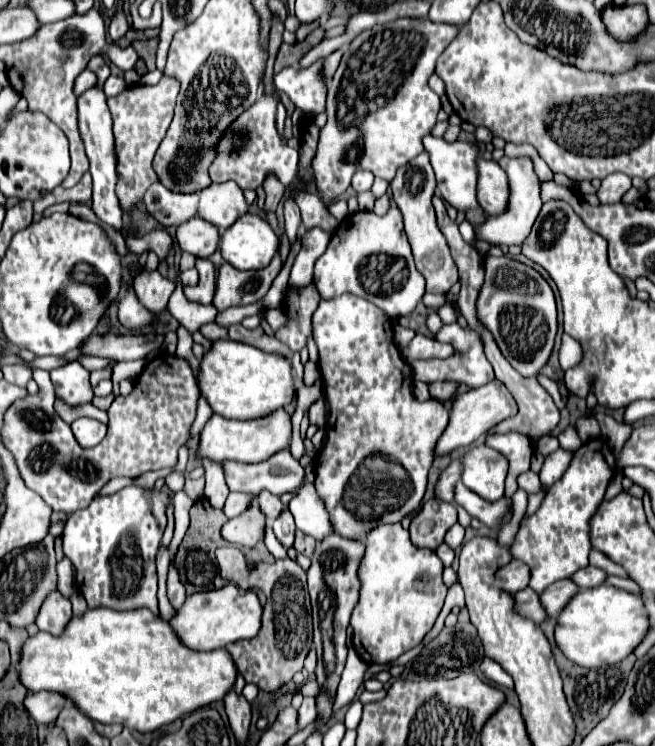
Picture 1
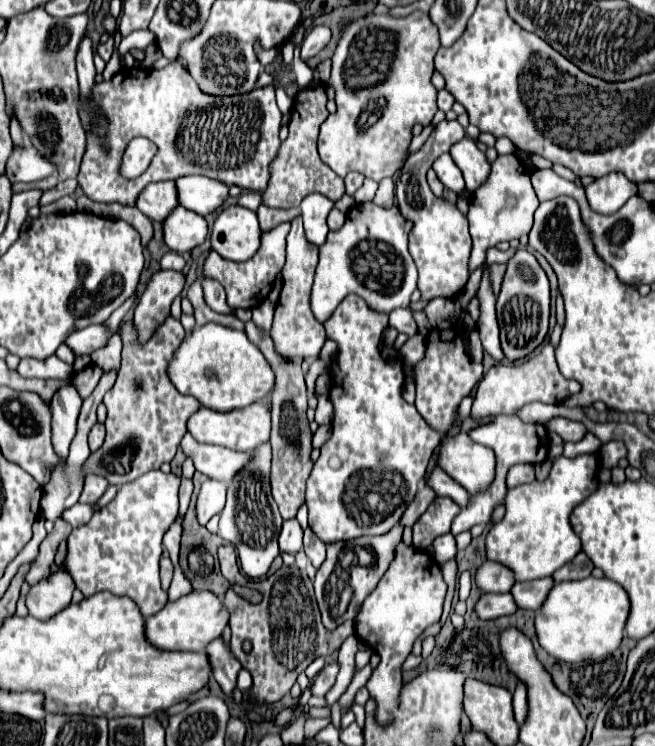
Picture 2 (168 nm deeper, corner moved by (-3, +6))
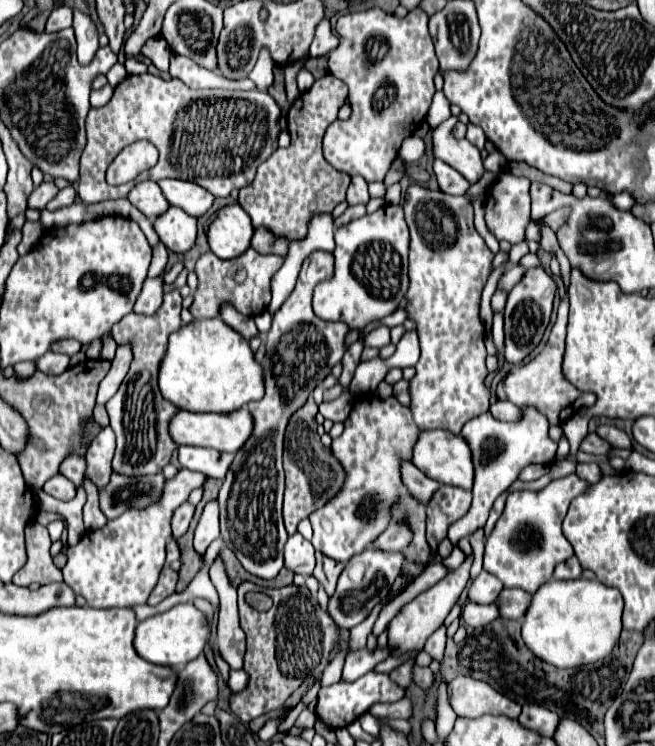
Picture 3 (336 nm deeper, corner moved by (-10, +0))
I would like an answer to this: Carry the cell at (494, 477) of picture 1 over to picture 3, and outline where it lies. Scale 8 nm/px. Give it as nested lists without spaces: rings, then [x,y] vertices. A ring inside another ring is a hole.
[[[447,430],[421,432],[413,450],[413,464],[429,478],[435,478],[441,484],[457,486],[463,490],[471,490],[471,482],[475,480],[475,466],[471,462],[471,448],[467,446],[467,440],[463,440],[461,436],[449,434]]]

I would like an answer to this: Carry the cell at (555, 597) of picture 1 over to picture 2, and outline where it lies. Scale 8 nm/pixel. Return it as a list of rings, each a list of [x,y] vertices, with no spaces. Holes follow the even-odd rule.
[[[540,578],[532,582],[516,582],[510,588],[510,594],[514,596],[514,602],[522,610],[538,610],[544,602],[544,596],[548,596],[554,580],[552,578]]]

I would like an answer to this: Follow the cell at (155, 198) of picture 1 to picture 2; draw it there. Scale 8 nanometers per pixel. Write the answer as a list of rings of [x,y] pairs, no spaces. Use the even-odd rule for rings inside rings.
[[[172,180],[152,182],[136,198],[136,208],[156,222],[162,222],[164,216],[168,216],[168,212],[174,206],[178,204],[176,204],[176,186],[172,184]]]

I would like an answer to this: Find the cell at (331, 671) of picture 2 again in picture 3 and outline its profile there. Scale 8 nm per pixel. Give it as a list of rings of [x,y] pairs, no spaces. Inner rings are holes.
[[[389,648],[385,650],[375,650],[373,654],[369,654],[367,650],[359,650],[359,652],[349,652],[345,658],[345,666],[343,666],[343,676],[341,680],[345,682],[355,682],[357,678],[361,678],[365,672],[373,670],[375,664],[379,664],[381,660],[385,660],[389,656]]]

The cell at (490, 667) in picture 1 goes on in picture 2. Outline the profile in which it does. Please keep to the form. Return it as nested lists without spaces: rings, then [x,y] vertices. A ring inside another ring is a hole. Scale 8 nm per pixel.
[[[518,686],[516,688],[516,692],[513,693],[512,697],[512,706],[513,711],[516,712],[516,716],[518,716],[518,724],[522,726],[526,720],[526,712],[528,712],[528,700],[527,700],[527,690],[524,686]]]

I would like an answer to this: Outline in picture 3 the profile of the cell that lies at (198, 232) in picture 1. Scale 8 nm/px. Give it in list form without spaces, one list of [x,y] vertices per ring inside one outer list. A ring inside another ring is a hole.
[[[171,206],[165,214],[157,218],[153,228],[159,234],[161,242],[171,252],[177,252],[177,254],[189,252],[197,238],[197,218],[185,214],[175,206]]]

